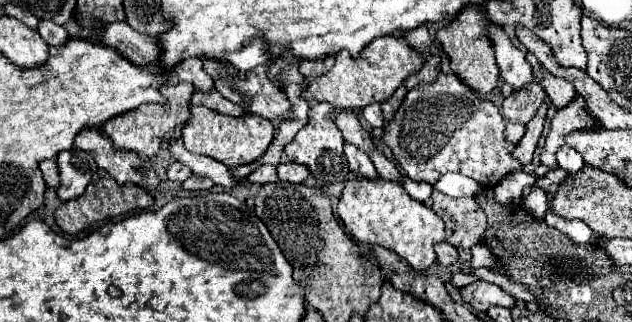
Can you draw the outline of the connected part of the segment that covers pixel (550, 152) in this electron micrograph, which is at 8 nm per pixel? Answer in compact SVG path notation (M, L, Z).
M576 94L576 98L568 106L558 110L556 116L552 118L552 128L550 128L550 134L546 138L546 146L540 154L540 162L550 166L550 168L558 168L556 150L560 148L560 144L564 144L564 136L574 132L574 130L596 128L596 126L600 126L600 120L596 120L588 112L584 98L580 94Z

